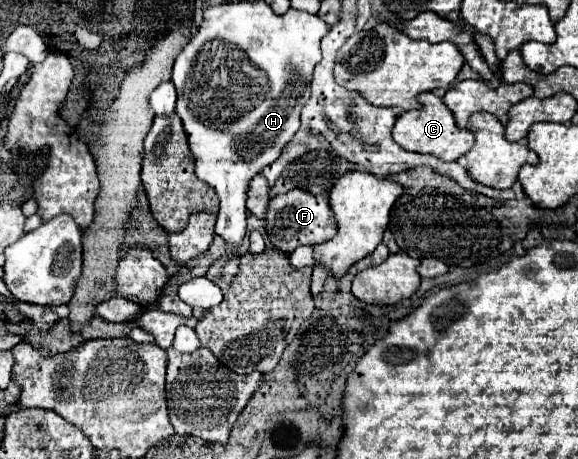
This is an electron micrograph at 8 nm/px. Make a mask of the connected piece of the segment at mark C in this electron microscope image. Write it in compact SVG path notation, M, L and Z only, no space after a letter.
M422 93L418 95L418 101L422 103L422 109L402 113L396 119L396 125L392 129L392 137L400 147L404 147L406 151L438 155L440 159L446 159L446 161L456 161L458 157L466 155L470 147L474 147L474 133L468 129L460 129L456 125L452 111L446 107L446 103L442 103L438 95Z

